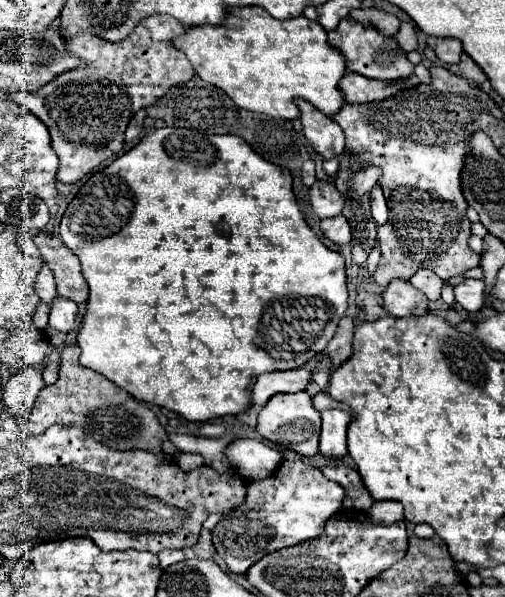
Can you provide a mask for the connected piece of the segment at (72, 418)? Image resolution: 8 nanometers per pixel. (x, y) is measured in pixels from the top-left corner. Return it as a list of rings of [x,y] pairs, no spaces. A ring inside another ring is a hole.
[[[66,345],[62,351],[62,363],[60,363],[60,377],[54,385],[46,385],[38,397],[36,403],[30,411],[30,417],[24,421],[24,429],[28,435],[40,435],[44,433],[50,425],[80,425],[84,427],[96,441],[124,451],[124,449],[144,449],[152,451],[158,457],[172,459],[170,455],[164,455],[160,445],[166,441],[166,431],[158,423],[156,415],[142,403],[132,401],[132,395],[116,387],[112,381],[102,377],[100,373],[94,373],[92,369],[84,369],[78,365],[78,355],[80,347],[78,345]],[[110,391],[110,395],[106,395]],[[104,393],[104,401],[100,395]]]

